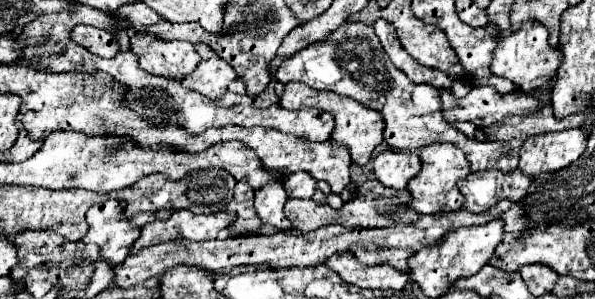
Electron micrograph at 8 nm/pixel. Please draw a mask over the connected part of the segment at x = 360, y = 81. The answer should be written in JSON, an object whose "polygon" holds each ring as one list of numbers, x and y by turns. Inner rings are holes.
{"polygon":[[344,22,328,38,314,42,296,54,284,58,274,72,278,82,304,82,316,90,332,90,340,96,358,100,360,104,378,110,384,118,384,140,392,148,418,150,434,142,452,142,470,160,470,168,486,170,498,168,502,172,518,166,520,142,478,142,466,138,460,130,442,118,442,102,438,102,438,88,414,84,398,70,382,50,374,28,362,22]]}

